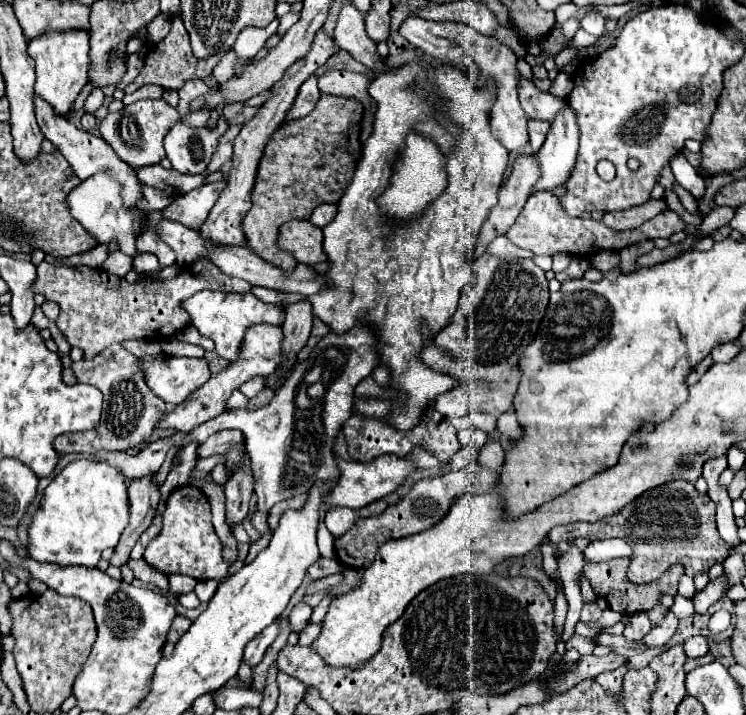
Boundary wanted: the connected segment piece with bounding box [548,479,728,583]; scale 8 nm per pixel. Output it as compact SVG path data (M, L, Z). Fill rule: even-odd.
M684 479L646 491L616 515L604 517L596 523L580 521L562 525L552 529L548 537L554 545L560 541L572 541L576 537L586 537L590 541L620 537L628 541L634 547L628 579L634 583L650 583L674 563L690 567L690 561L702 561L704 571L708 571L714 563L728 557L728 545L722 541L716 529L716 503L708 495L698 493L696 487Z

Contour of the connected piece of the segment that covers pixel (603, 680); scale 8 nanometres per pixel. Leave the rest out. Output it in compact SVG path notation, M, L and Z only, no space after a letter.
M624 663L624 665L620 665L620 667L614 669L614 671L600 673L600 675L596 677L596 681L598 681L600 685L604 685L606 691L610 691L610 693L618 693L618 691L622 689L622 677L624 677L626 671L628 671L628 665Z

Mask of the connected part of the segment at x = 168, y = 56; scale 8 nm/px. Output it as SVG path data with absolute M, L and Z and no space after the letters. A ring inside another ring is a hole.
M174 17L170 33L168 33L158 45L154 45L154 47L148 51L144 69L140 71L140 75L138 75L124 91L126 91L126 93L132 93L132 91L136 91L138 87L142 87L142 85L146 85L146 83L154 83L154 85L160 85L160 87L164 87L164 89L176 89L176 91L178 91L178 89L180 89L186 81L190 81L190 79L206 79L208 75L212 75L214 65L222 59L224 53L226 53L226 51L220 51L220 53L216 53L216 55L212 55L212 57L206 57L206 59L196 59L196 57L192 55L190 41L188 41L188 31L184 29L182 17Z

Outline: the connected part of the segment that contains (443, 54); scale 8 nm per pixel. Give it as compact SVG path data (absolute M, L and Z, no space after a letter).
M408 17L402 21L398 33L416 49L422 49L426 55L454 67L466 67L472 81L476 85L484 85L488 77L492 77L498 83L498 97L490 111L490 125L492 135L510 151L522 151L528 145L528 117L524 109L520 107L518 99L518 85L520 85L520 73L516 69L516 53L496 41L494 37L486 37L482 33L476 33L470 25L464 23L450 23L450 21L426 21L420 17Z

